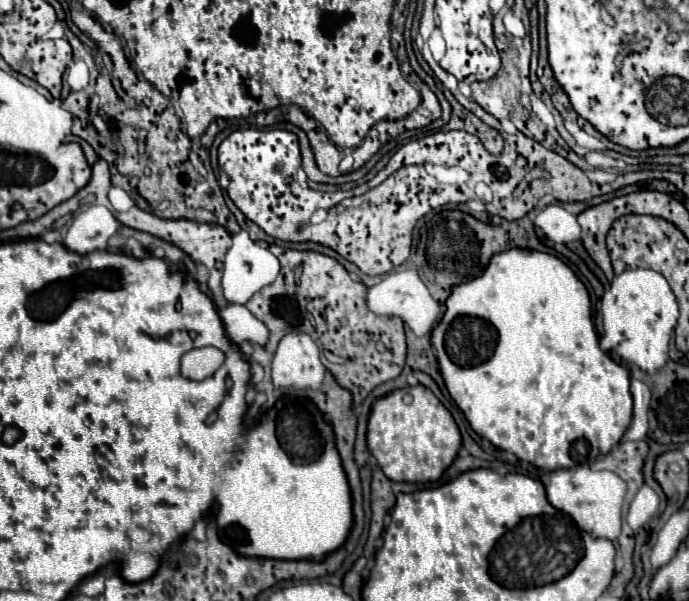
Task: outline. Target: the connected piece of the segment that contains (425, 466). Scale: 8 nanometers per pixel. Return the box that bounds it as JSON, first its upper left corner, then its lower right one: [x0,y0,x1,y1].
[367,384,461,484]

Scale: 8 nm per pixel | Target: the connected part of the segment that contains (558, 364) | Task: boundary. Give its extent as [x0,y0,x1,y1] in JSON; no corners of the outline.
[431,248,633,472]

